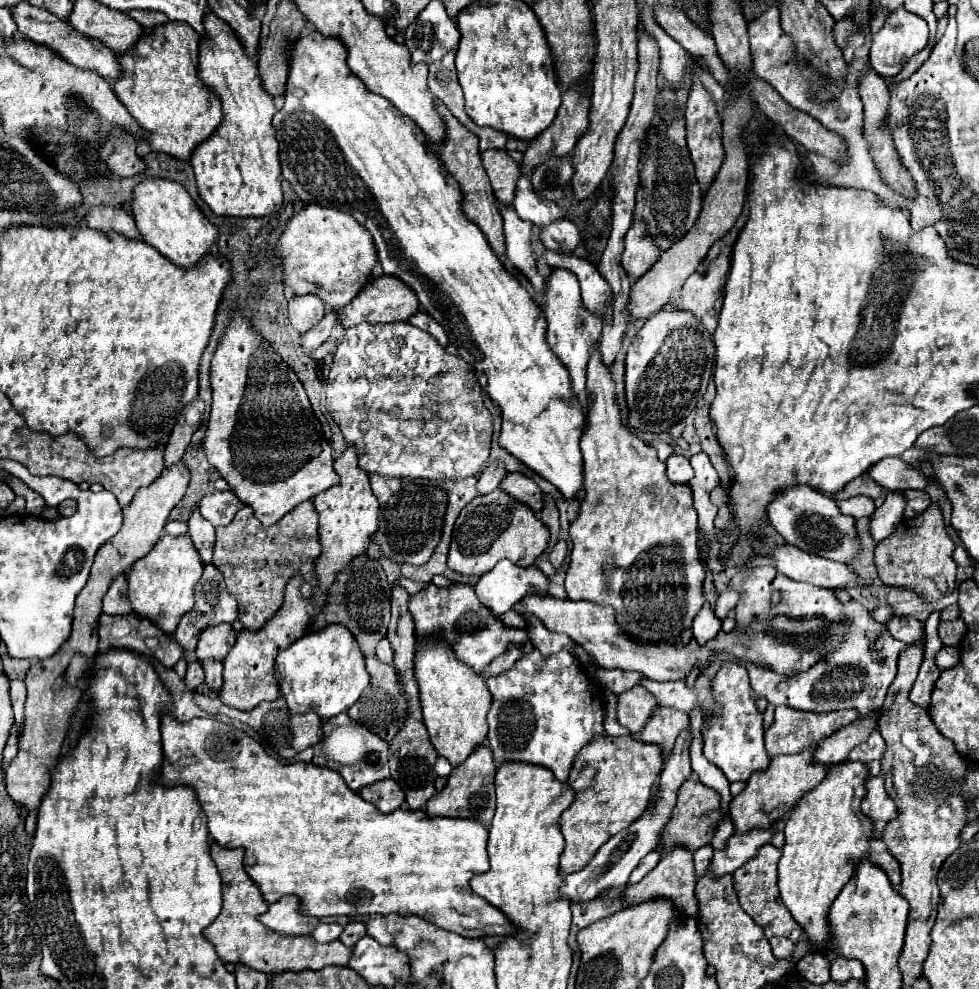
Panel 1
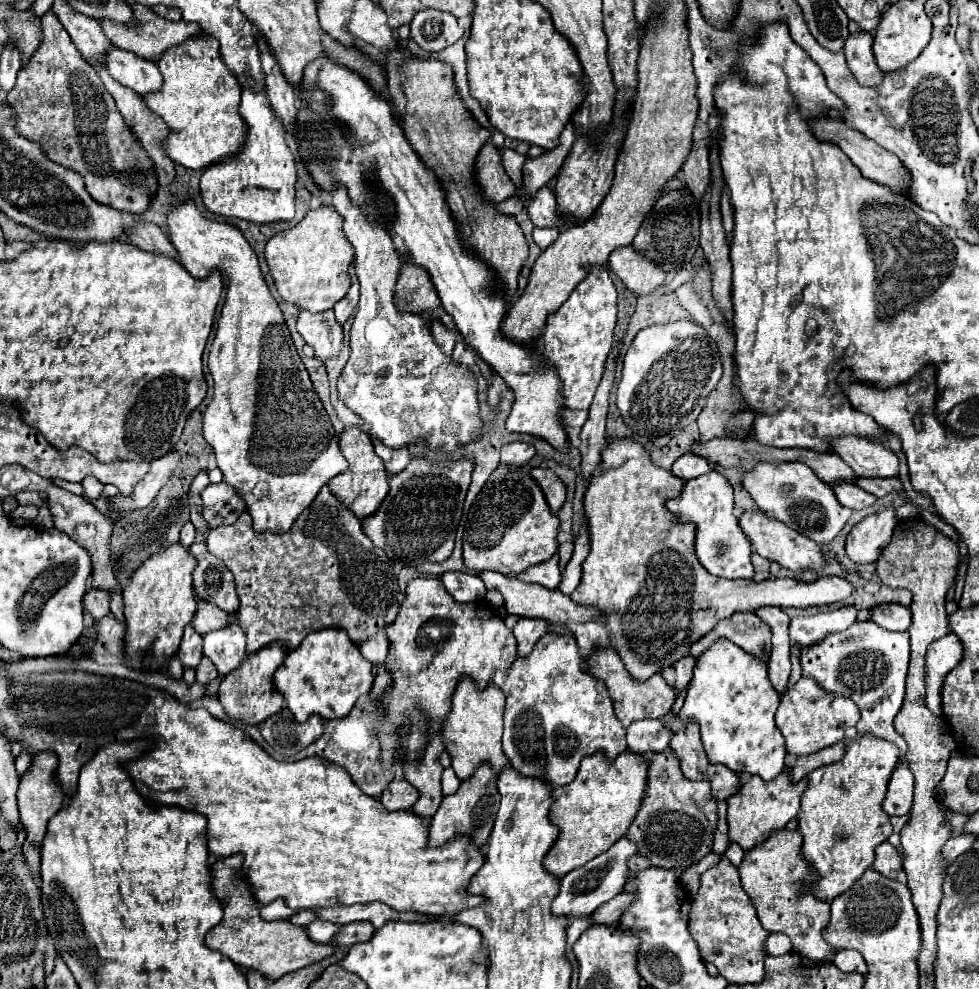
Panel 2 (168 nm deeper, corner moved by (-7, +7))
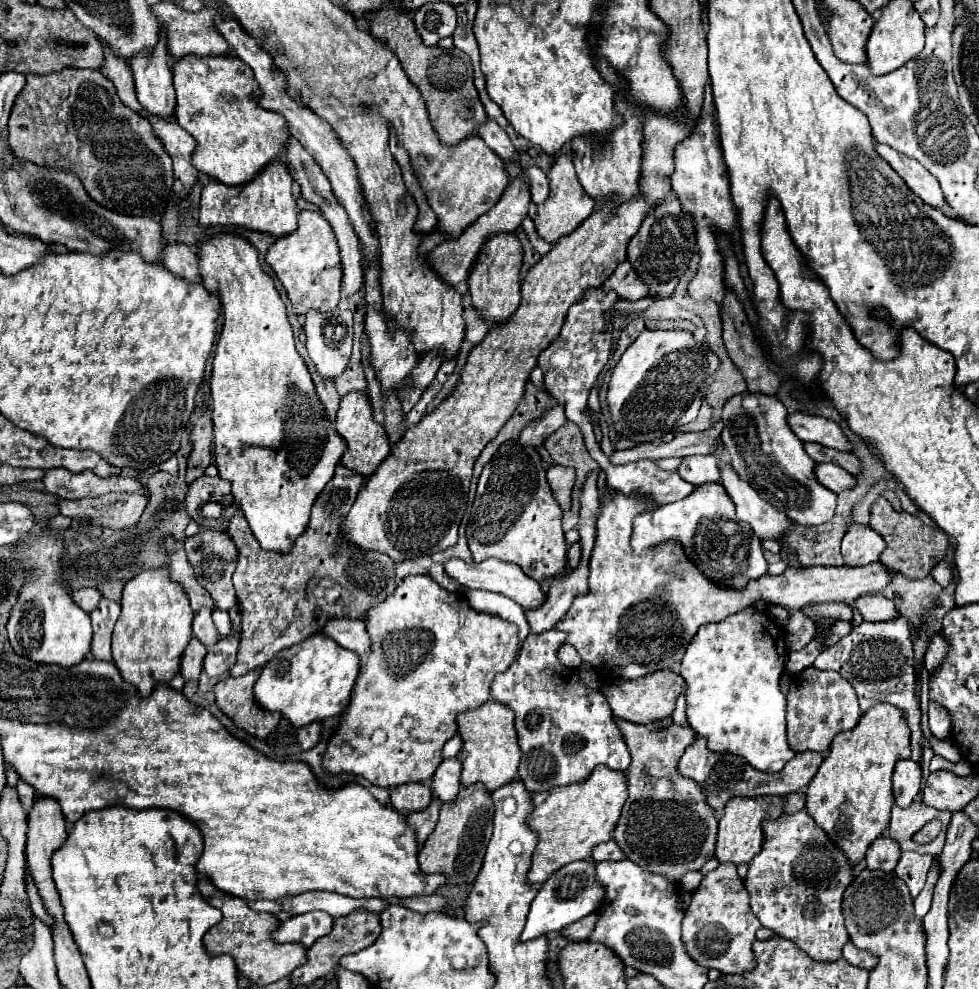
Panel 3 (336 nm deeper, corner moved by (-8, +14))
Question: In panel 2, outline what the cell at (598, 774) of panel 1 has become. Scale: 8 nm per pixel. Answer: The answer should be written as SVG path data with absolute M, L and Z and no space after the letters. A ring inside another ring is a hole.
M628 750L618 754L618 758L614 758L614 760L608 760L602 752L596 752L592 756L584 756L576 778L570 784L552 790L556 802L550 810L550 816L552 816L552 822L560 828L560 836L558 836L554 848L550 848L550 852L546 854L544 868L548 872L552 872L554 876L562 878L570 870L584 866L588 860L598 856L604 848L610 848L618 838L622 838L628 832L628 826L632 824L634 816L640 810L642 798L646 796L646 786L648 786L646 772L648 772L648 760L644 760L640 754L634 754Z

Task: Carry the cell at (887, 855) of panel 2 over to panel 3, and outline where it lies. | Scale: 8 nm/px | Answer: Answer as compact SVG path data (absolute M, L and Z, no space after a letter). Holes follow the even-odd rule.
M877 837L871 847L867 849L867 855L865 855L865 867L875 871L875 869L881 869L885 873L891 873L899 861L899 855L901 855L901 849L899 845L889 839L889 837Z

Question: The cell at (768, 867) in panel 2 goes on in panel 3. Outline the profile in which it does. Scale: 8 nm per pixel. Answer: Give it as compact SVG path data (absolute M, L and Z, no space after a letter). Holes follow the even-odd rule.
M807 809L797 813L783 813L777 819L765 819L763 823L763 849L749 863L745 887L751 895L751 911L761 921L763 927L775 931L781 937L787 937L799 945L815 961L837 961L841 959L841 949L849 941L849 933L843 923L841 901L843 891L853 881L853 867L849 865L845 853L815 825Z

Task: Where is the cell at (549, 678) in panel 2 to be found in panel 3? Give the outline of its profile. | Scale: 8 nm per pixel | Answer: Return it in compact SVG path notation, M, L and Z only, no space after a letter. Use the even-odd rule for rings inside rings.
M559 629L529 633L519 659L507 673L495 677L491 685L491 697L515 713L515 729L523 753L519 779L531 793L581 783L597 765L625 773L631 763L629 749L617 733L607 699L583 685L577 671L561 665L557 659L559 645L565 643L565 637Z

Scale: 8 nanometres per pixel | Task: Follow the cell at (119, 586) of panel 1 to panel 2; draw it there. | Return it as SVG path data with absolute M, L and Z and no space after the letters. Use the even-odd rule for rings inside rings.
M90 588L84 596L84 610L94 618L100 620L110 614L110 590L100 590L100 588Z

